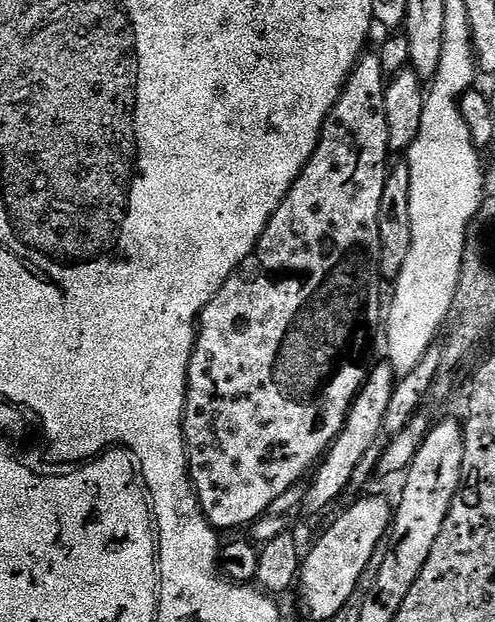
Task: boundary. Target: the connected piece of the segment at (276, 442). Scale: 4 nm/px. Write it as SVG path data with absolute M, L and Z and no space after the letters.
M365 55L360 58L346 88L343 90L342 96L339 97L338 104L335 105L334 112L331 113L327 124L323 128L323 135L320 138L318 148L315 149L315 153L309 159L309 163L304 167L302 173L298 174L298 177L294 180L296 181L295 186L288 193L287 199L280 205L275 215L273 217L271 215L270 219L266 222L265 228L262 230L261 236L258 238L257 244L254 246L253 252L248 256L247 260L239 266L236 272L227 278L226 284L219 289L218 293L211 298L211 302L199 314L195 350L191 353L191 366L187 372L187 406L183 412L183 437L187 441L187 465L191 468L191 482L195 484L195 493L199 496L199 502L203 507L203 513L207 516L207 521L217 531L224 531L223 529L239 529L242 525L247 525L247 527L254 526L260 517L270 514L271 508L273 507L273 499L281 499L281 495L285 495L285 491L296 488L300 484L298 481L307 472L308 476L322 462L327 450L338 439L339 433L347 421L351 404L354 403L355 396L363 390L363 384L367 382L367 375L373 368L371 352L375 349L375 328L378 325L380 328L381 325L381 309L379 313L379 260L382 259L383 252L385 252L385 246L381 239L381 223L383 222L382 199L385 195L385 183L387 182L389 172L389 160L387 161L387 156L393 152L393 146L389 139L389 119L385 111L385 91L387 90L388 84L389 81L382 69L382 59L379 55L373 55L373 57Z

